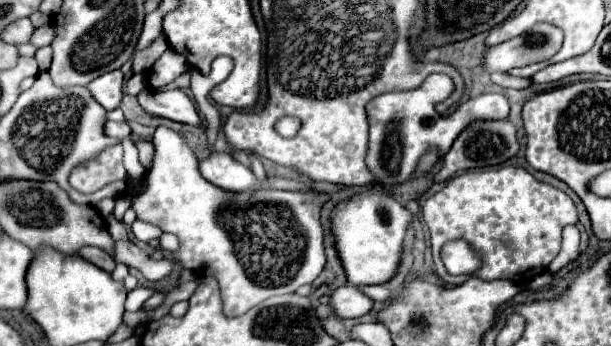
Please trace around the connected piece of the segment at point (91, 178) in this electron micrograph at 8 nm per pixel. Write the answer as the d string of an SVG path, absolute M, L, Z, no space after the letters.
M116 144L106 148L97 154L93 160L87 162L87 172L83 172L83 164L79 164L71 176L69 182L75 190L79 192L95 192L107 186L109 182L127 178L129 180L128 194L136 194L140 187L139 181L130 177L123 168L123 148L121 144Z

